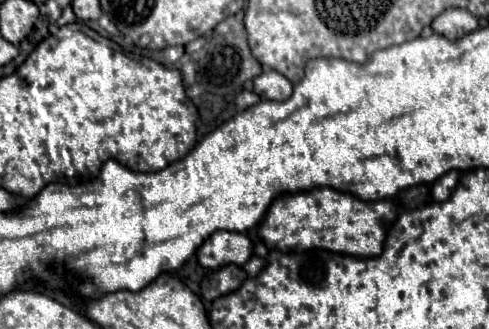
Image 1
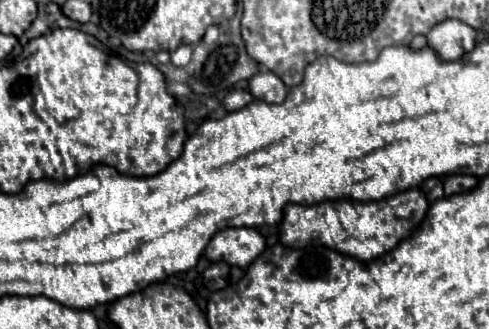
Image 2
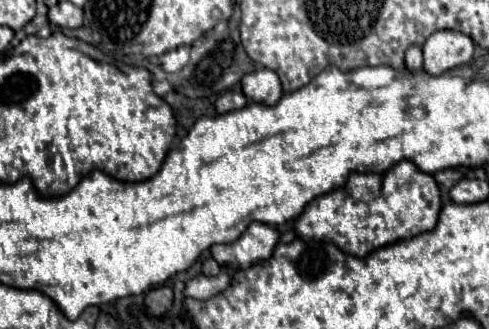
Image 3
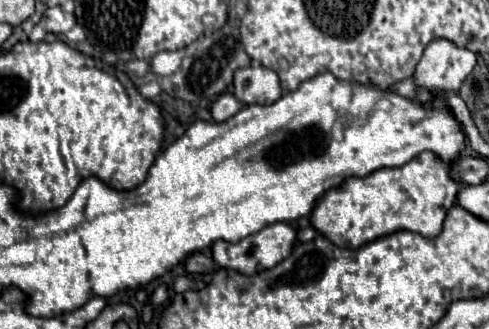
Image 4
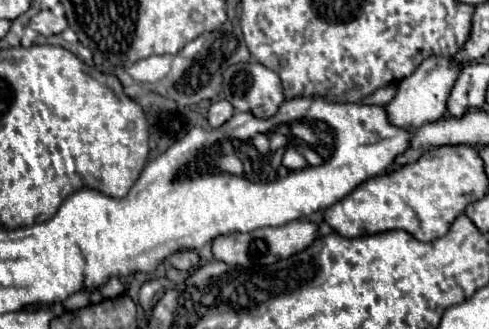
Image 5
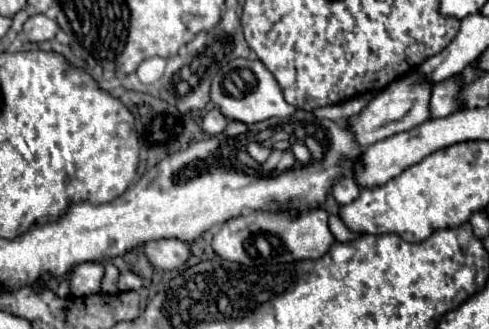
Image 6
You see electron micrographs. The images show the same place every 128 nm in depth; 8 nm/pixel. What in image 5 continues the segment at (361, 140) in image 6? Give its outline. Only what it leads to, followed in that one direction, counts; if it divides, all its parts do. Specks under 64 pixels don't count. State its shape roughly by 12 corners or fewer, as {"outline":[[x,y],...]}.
{"outline":[[432,56],[396,84],[388,122],[414,130],[440,120],[460,72]]}

